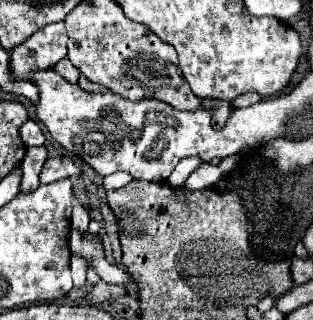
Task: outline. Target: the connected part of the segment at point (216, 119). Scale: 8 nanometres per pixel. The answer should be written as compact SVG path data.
M203 100L203 108L207 108L207 110L211 110L211 124L215 126L215 128L221 128L223 124L225 124L225 120L227 120L227 116L229 116L229 112L231 112L231 108L233 108L233 104L229 102L229 100Z

